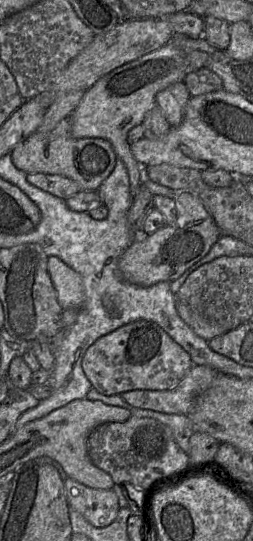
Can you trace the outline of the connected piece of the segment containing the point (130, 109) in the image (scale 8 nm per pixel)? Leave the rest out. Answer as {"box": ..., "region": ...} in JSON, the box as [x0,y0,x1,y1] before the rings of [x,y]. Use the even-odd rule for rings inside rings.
{"box":[70,42,188,198],"region":[[[168,42],[102,76],[85,92],[70,116],[73,138],[102,138],[111,143],[117,158],[124,162],[128,170],[132,198],[141,186],[141,169],[145,166],[134,158],[128,143],[128,132],[143,122],[145,115],[156,104],[156,94],[183,81],[188,71],[185,53]]]}

